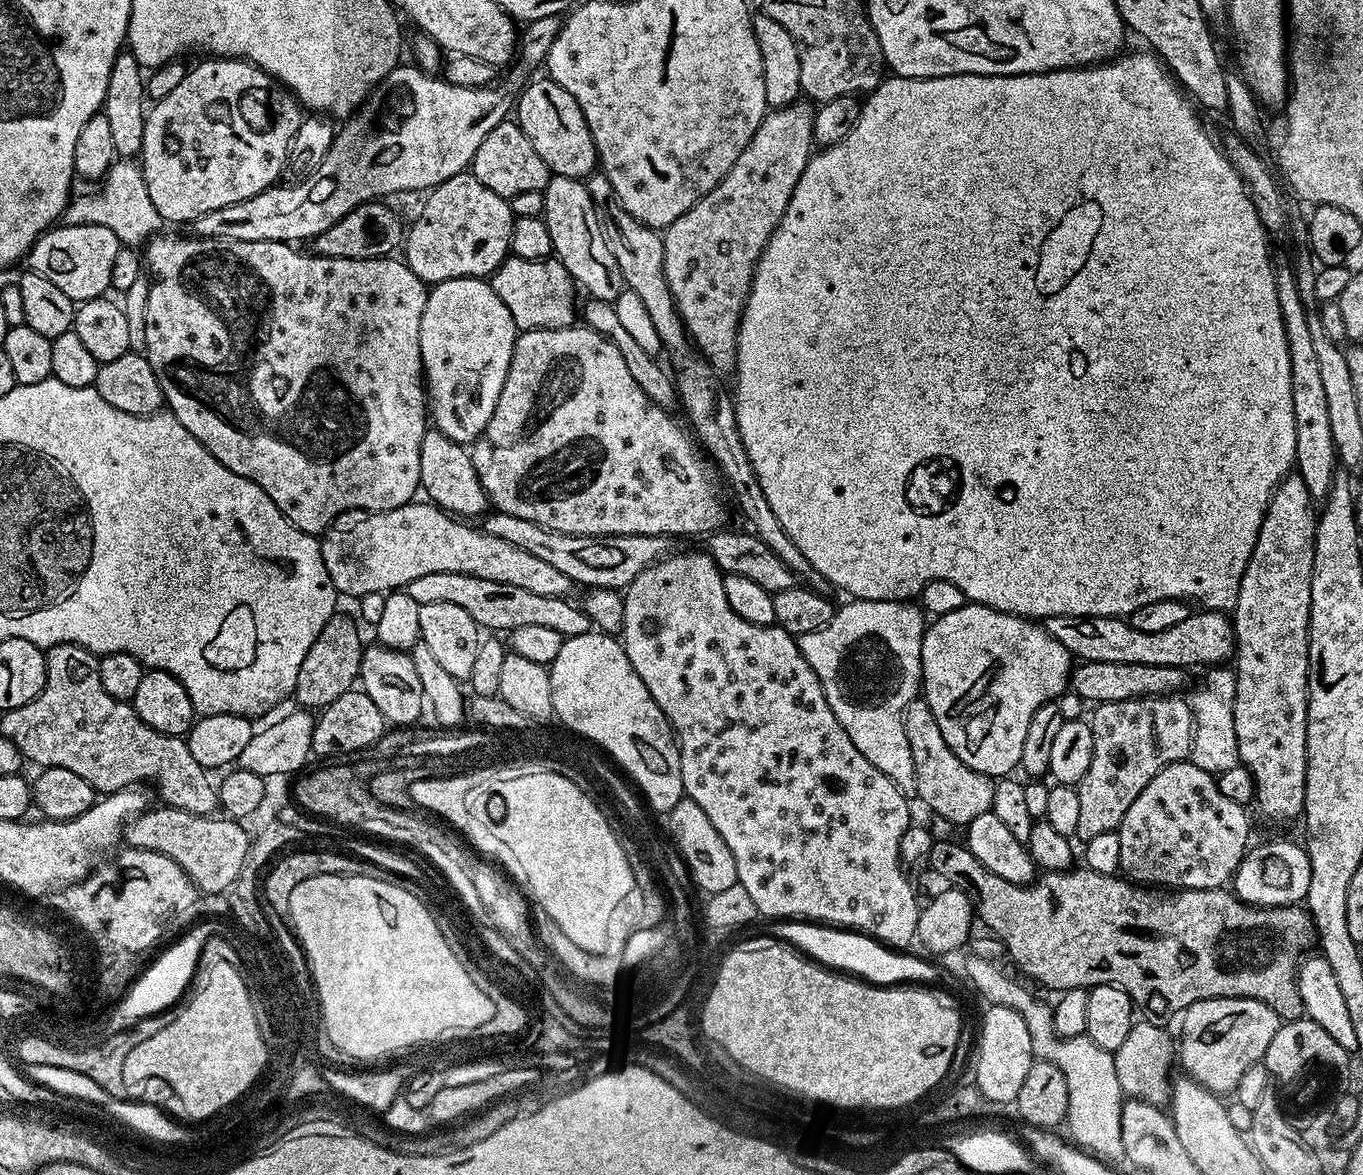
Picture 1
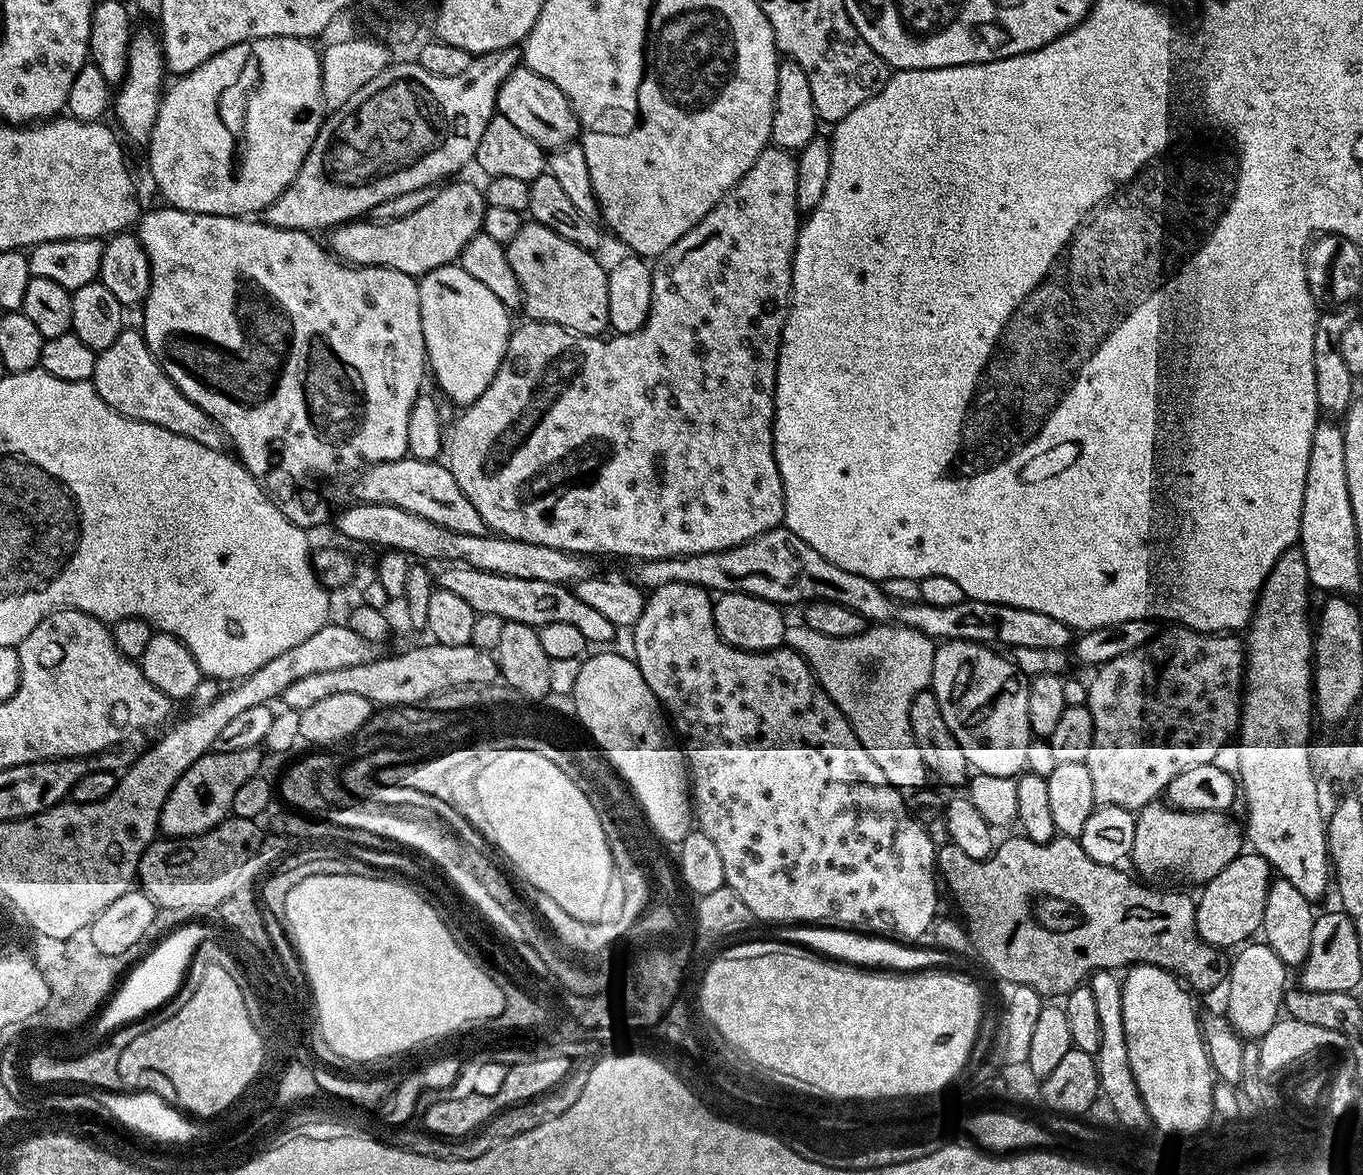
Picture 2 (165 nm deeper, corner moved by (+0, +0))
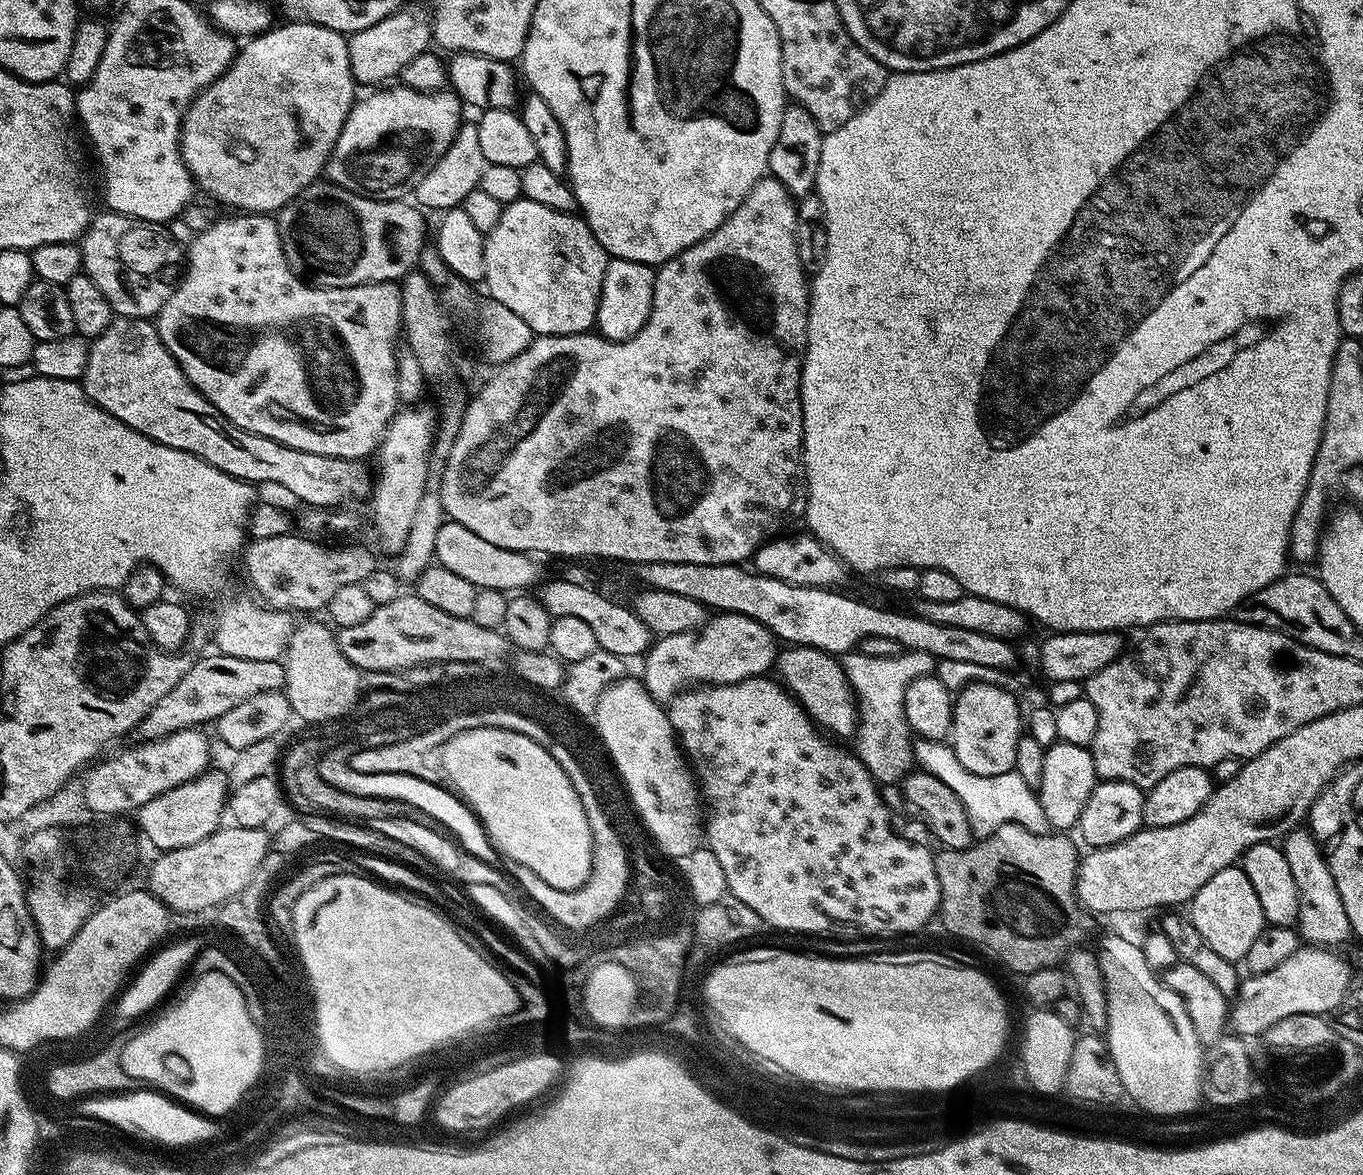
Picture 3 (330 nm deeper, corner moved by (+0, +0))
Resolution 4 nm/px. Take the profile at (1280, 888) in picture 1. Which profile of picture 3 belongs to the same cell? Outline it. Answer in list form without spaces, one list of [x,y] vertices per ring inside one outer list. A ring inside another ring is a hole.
[[[1240,866],[1218,870],[1218,874],[1214,874],[1214,878],[1210,878],[1210,882],[1206,882],[1202,890],[1198,890],[1198,894],[1192,897],[1191,908],[1190,919],[1194,922],[1194,926],[1198,926],[1198,934],[1206,938],[1206,946],[1211,946],[1217,954],[1222,954],[1222,958],[1233,962],[1243,961],[1246,950],[1250,950],[1250,945],[1254,943],[1254,938],[1258,938],[1258,934],[1262,934],[1262,930],[1266,927],[1262,902],[1258,902],[1258,890],[1250,886],[1250,878],[1246,878],[1244,869]]]

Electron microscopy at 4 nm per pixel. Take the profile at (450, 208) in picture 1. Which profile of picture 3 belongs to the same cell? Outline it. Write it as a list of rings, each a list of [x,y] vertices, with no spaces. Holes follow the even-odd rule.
[[[317,182],[311,184],[309,188],[303,188],[285,208],[280,209],[276,225],[280,231],[280,241],[282,242],[282,250],[286,254],[286,262],[290,266],[290,270],[294,270],[296,276],[318,288],[349,288],[363,284],[377,284],[387,280],[396,282],[408,272],[413,271],[421,263],[420,252],[426,247],[423,215],[425,216],[425,213],[415,203],[409,202],[407,199],[375,200],[373,196],[360,196],[357,192],[351,192],[337,184]]]

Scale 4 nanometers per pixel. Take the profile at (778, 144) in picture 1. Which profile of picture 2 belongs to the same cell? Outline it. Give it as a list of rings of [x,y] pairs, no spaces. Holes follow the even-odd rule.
[[[769,146],[758,154],[754,166],[746,170],[744,177],[739,180],[729,192],[726,193],[718,203],[696,223],[670,250],[666,250],[660,256],[655,257],[651,265],[652,270],[652,297],[650,298],[650,314],[646,318],[643,328],[637,332],[631,332],[625,336],[619,334],[609,335],[601,338],[599,335],[577,336],[574,332],[569,332],[567,328],[557,324],[543,324],[540,320],[524,322],[521,328],[513,327],[508,337],[508,345],[504,351],[502,362],[486,390],[473,404],[467,405],[464,412],[456,420],[456,425],[451,426],[446,436],[446,463],[448,469],[454,474],[454,482],[466,494],[474,510],[482,516],[485,529],[491,530],[498,536],[509,536],[522,542],[530,542],[538,546],[554,546],[563,552],[574,552],[583,554],[589,558],[596,556],[629,556],[629,561],[639,562],[641,560],[661,560],[662,558],[674,558],[675,556],[693,556],[694,554],[710,554],[711,552],[721,552],[730,550],[739,544],[745,544],[747,540],[752,540],[771,528],[779,528],[784,524],[784,491],[782,490],[782,478],[778,474],[778,462],[774,458],[774,438],[772,437],[772,427],[774,426],[774,410],[776,409],[776,363],[780,353],[780,339],[784,323],[788,317],[788,309],[792,302],[792,259],[796,253],[796,235],[800,233],[802,223],[801,213],[796,206],[796,187],[798,186],[798,174],[796,173],[796,156],[789,149]]]

